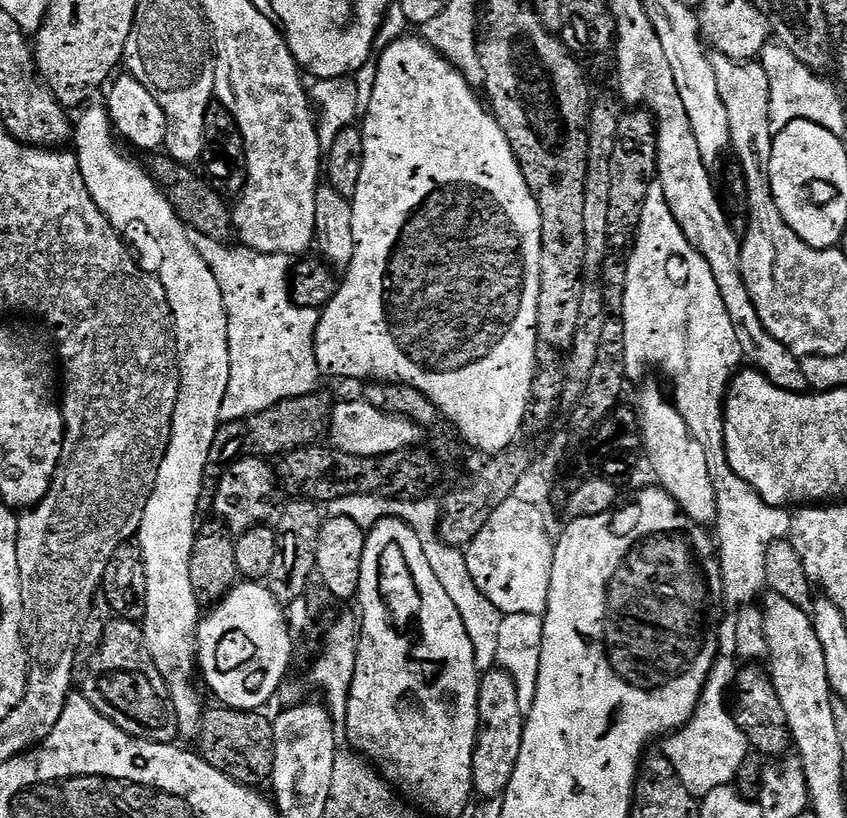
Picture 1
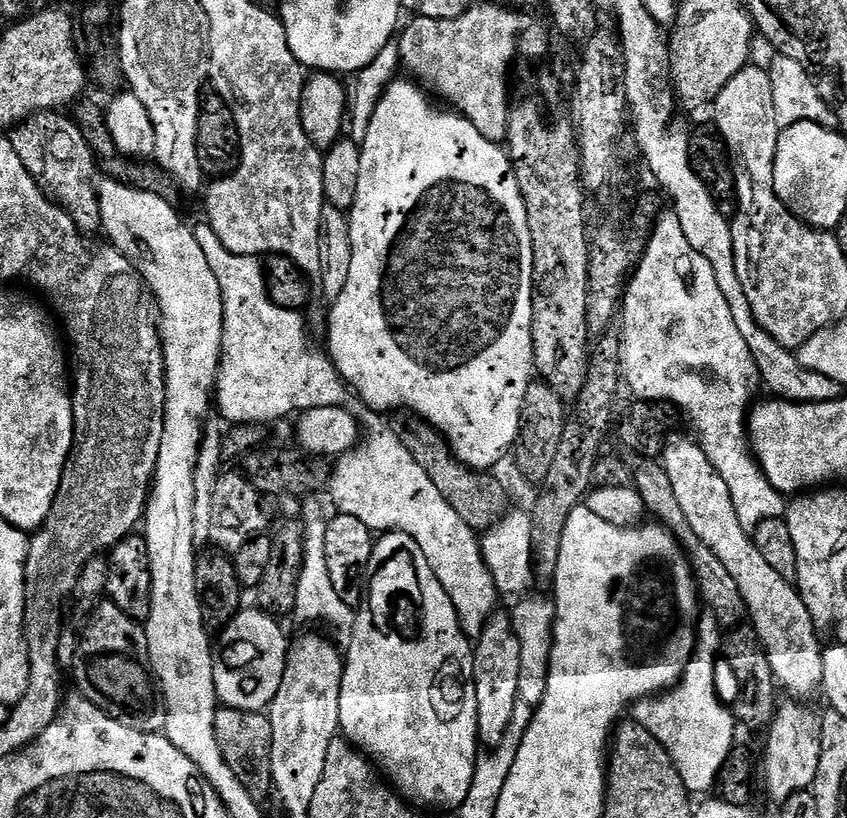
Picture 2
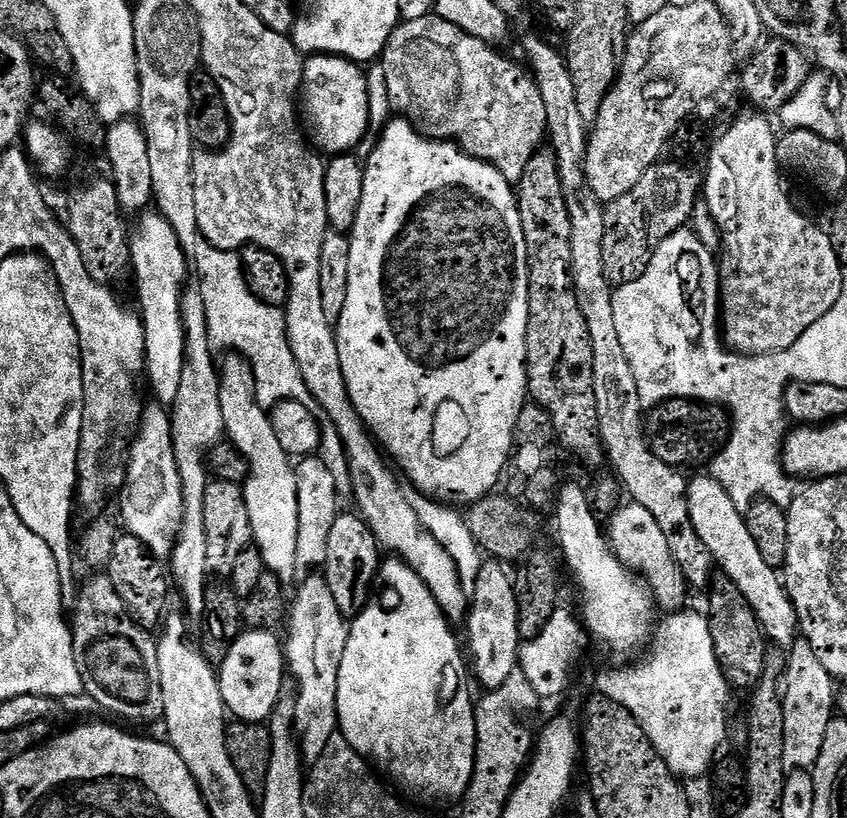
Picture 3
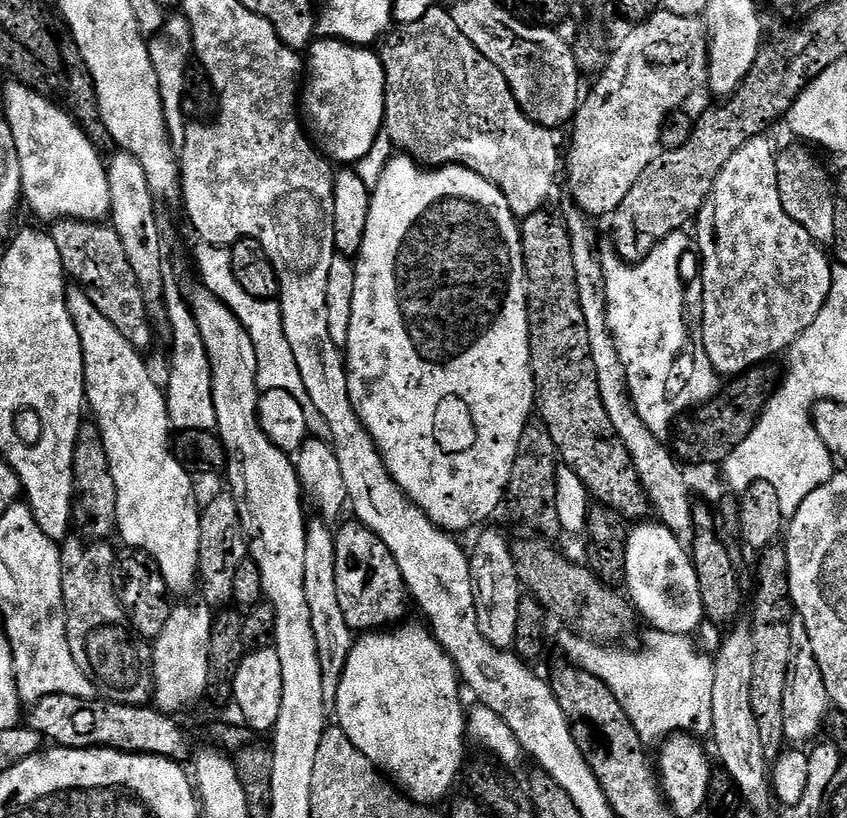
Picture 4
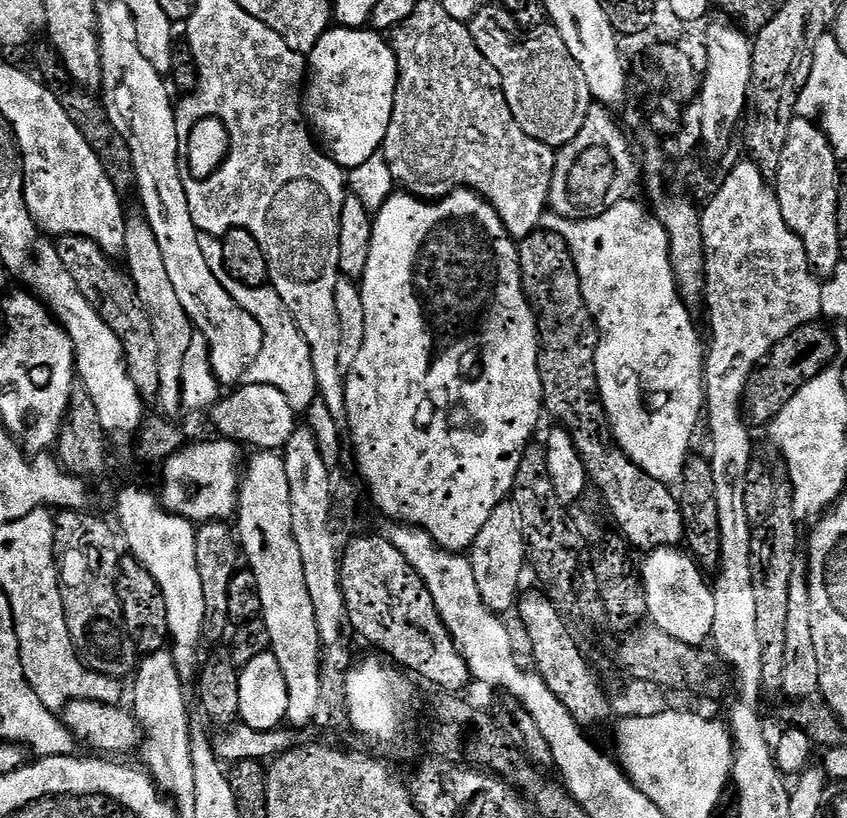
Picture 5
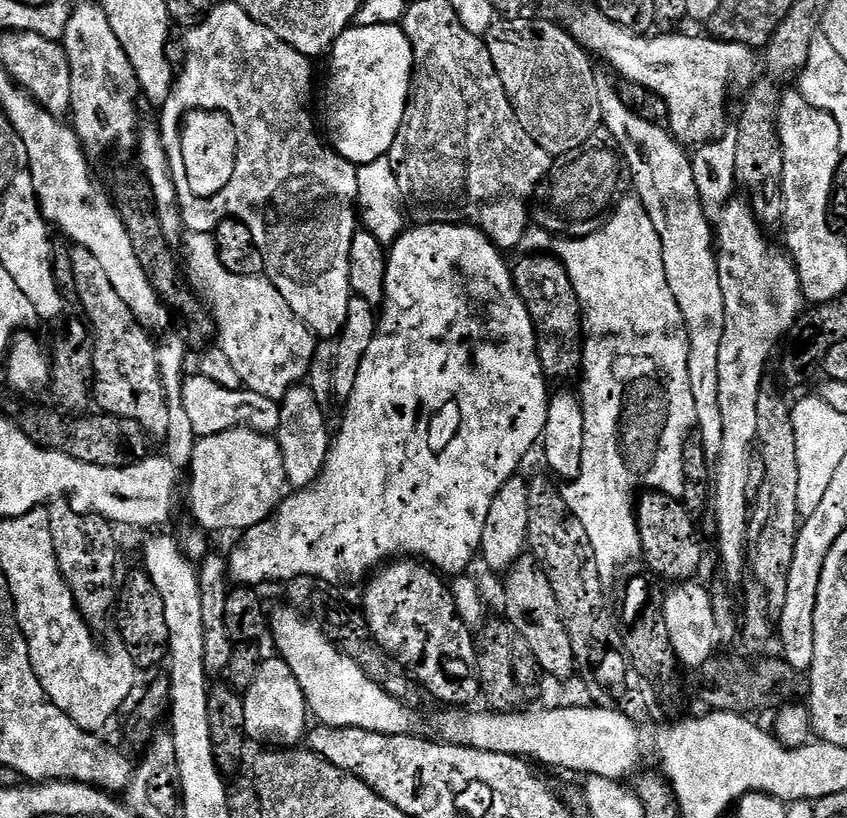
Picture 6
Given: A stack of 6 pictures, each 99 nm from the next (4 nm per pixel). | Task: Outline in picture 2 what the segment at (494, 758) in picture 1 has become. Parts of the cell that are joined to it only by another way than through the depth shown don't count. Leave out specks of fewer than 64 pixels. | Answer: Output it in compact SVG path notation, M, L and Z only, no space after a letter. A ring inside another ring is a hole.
M493 615L488 625L484 628L484 633L478 638L478 643L474 648L476 658L476 697L478 698L478 730L480 731L478 740L491 750L496 750L503 745L514 721L518 715L516 704L521 703L520 699L520 643L516 637L516 631L512 628L512 621L507 615Z

